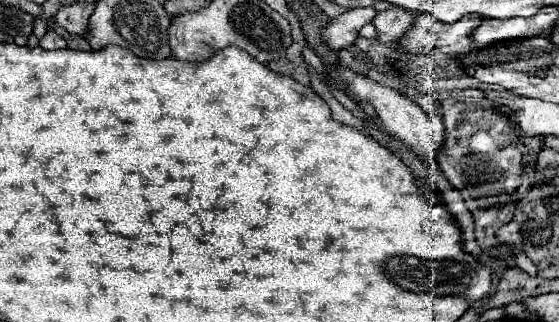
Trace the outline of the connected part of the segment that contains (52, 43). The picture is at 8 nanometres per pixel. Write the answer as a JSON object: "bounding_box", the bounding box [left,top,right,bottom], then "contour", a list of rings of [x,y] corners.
{"bounding_box":[39,31,67,49],"contour":[[[47,31],[45,37],[39,41],[39,45],[41,45],[43,49],[65,49],[65,47],[67,47],[65,39],[59,37],[59,35],[53,33],[53,31]]]}

